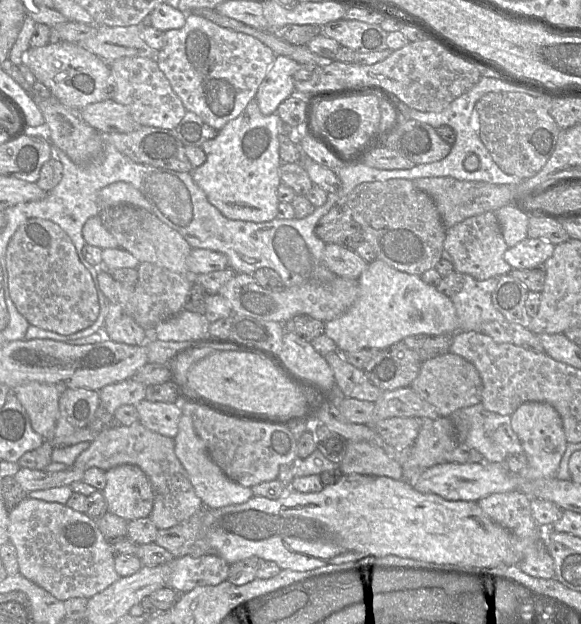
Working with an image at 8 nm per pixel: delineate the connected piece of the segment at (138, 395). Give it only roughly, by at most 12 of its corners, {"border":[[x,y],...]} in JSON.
{"border":[[133,378],[98,391],[111,415],[145,399],[147,386]]}

